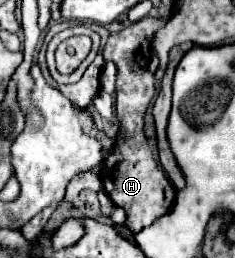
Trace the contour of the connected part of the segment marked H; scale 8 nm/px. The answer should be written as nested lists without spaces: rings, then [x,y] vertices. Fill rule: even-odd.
[[[144,17],[138,23],[132,23],[122,31],[112,33],[104,47],[105,61],[112,61],[118,67],[116,117],[118,117],[124,145],[116,147],[104,159],[100,169],[100,179],[102,179],[102,189],[108,193],[112,203],[126,211],[126,227],[132,233],[142,231],[144,227],[158,221],[162,215],[170,213],[176,199],[176,189],[170,185],[170,179],[166,177],[160,163],[154,159],[148,141],[144,137],[144,113],[156,93],[154,73],[148,71],[150,57],[152,57],[152,39],[156,31],[162,29],[164,25],[166,23],[158,17]]]

